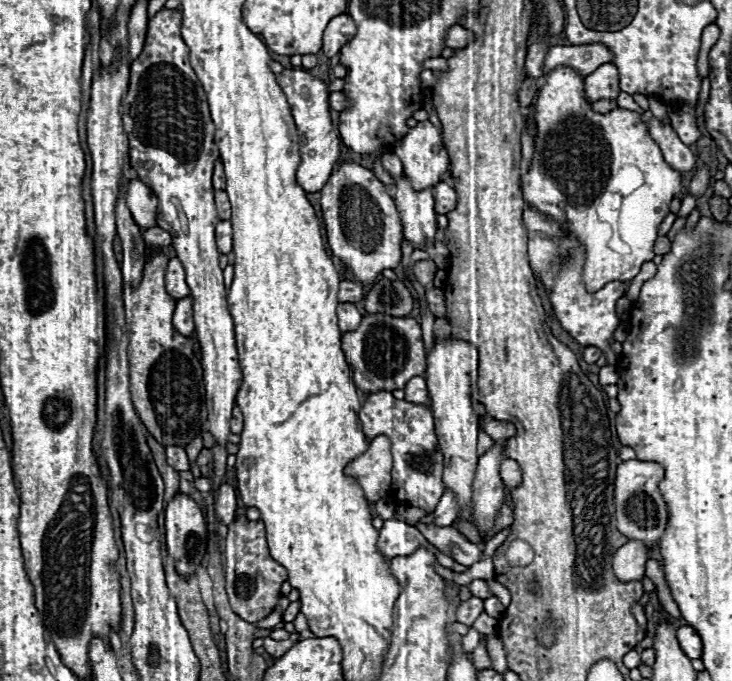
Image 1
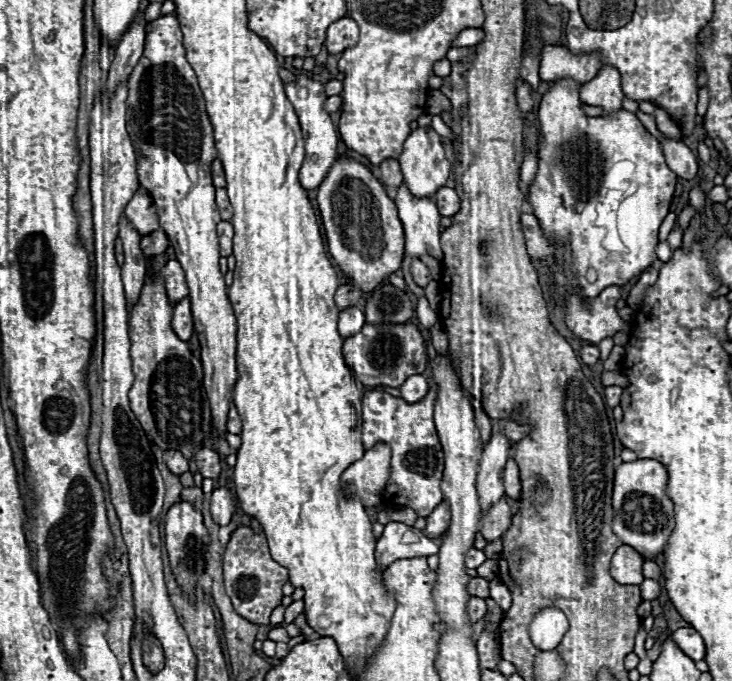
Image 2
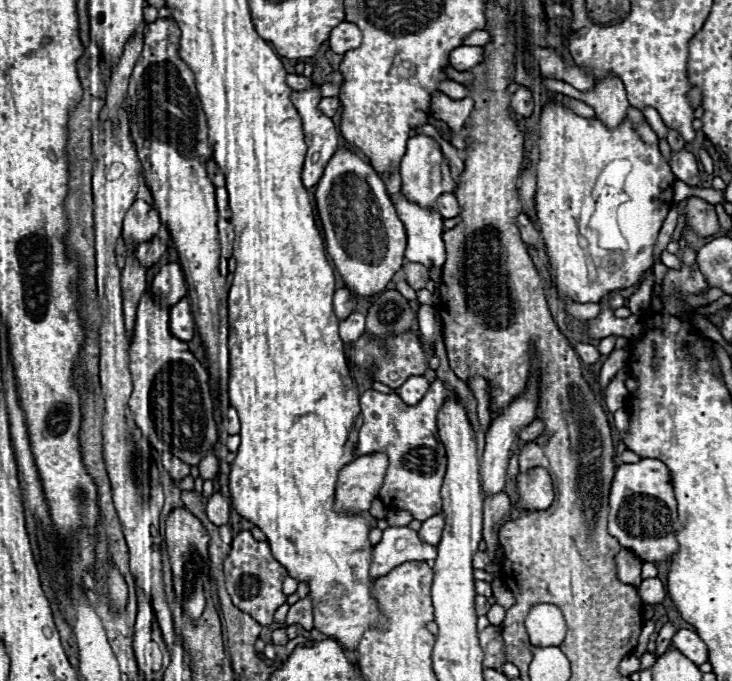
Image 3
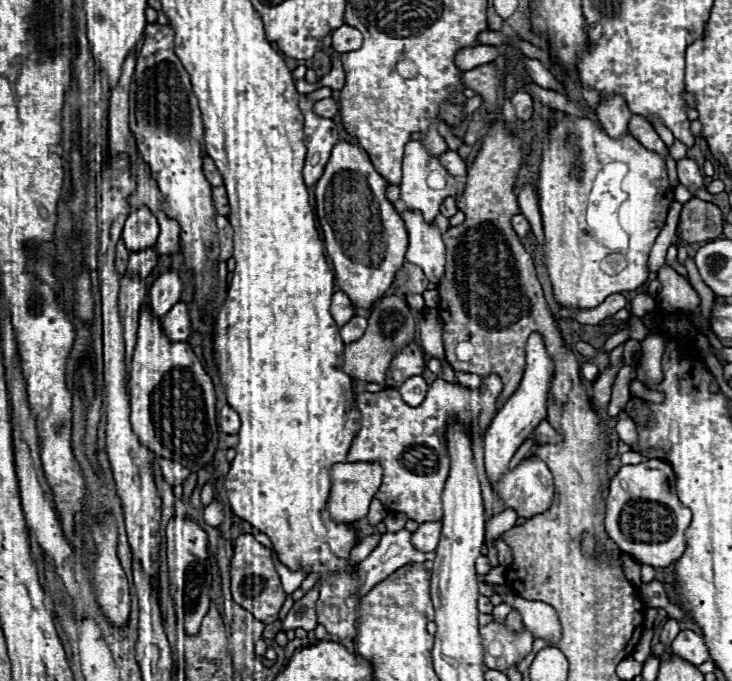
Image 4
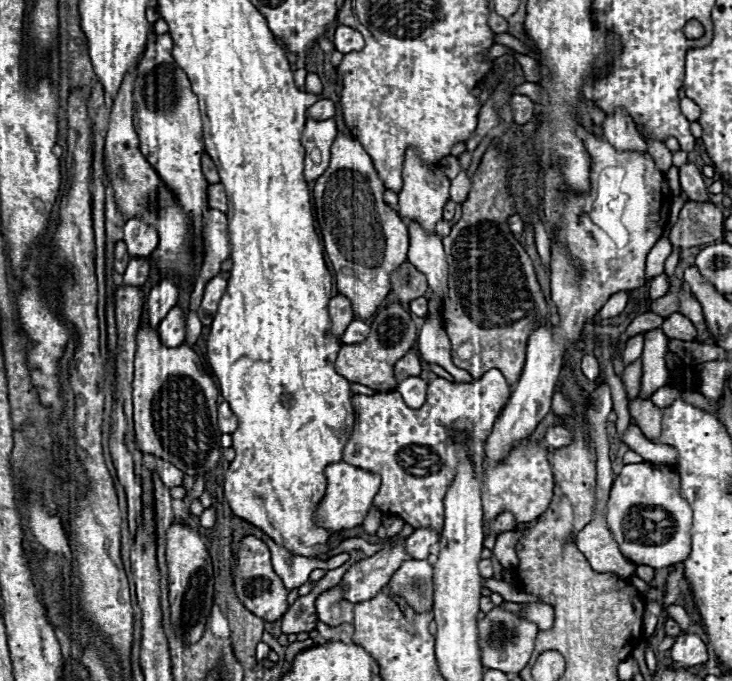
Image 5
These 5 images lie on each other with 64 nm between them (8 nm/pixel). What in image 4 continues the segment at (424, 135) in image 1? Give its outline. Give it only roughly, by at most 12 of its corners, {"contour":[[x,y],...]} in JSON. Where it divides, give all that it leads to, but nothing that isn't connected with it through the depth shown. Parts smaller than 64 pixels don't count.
{"contour":[[418,140],[406,144],[400,200],[434,222],[454,178]]}

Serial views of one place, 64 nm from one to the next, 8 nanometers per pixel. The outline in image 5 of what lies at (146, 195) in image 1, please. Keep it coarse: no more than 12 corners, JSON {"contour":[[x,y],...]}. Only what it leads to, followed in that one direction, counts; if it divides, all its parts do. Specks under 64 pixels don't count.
{"contour":[[142,220],[124,224],[132,258],[146,258],[158,246],[154,228]]}

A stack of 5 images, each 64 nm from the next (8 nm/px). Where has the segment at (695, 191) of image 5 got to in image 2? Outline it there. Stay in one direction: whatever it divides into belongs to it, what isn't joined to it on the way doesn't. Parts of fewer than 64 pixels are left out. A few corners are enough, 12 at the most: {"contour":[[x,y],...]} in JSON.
{"contour":[[664,138],[664,156],[682,180],[696,180],[698,158],[684,142]]}

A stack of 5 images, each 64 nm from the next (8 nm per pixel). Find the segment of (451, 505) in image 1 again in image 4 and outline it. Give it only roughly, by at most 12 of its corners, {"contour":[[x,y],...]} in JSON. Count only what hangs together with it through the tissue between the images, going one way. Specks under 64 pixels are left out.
{"contour":[[424,522],[412,534],[418,552],[438,546],[442,522]]}

